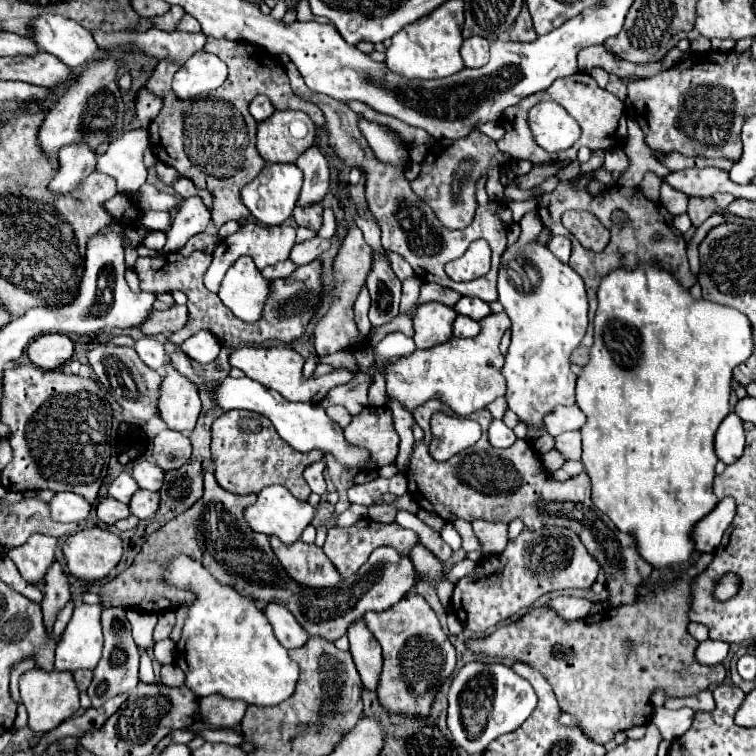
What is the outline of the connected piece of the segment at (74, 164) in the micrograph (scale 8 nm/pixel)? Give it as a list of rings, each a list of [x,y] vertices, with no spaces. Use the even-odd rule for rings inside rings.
[[[69,144],[59,150],[59,170],[49,180],[47,188],[53,194],[67,196],[71,194],[83,178],[87,178],[91,172],[95,172],[95,152],[91,148],[85,148],[85,144]]]

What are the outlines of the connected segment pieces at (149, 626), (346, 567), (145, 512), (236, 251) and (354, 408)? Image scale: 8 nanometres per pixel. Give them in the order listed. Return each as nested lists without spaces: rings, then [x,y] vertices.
[[[129,610],[127,612],[127,620],[131,622],[133,628],[133,638],[135,642],[143,648],[143,650],[151,650],[155,646],[153,640],[153,630],[157,624],[157,614],[149,614],[149,612],[139,612],[139,610]]]
[[[361,518],[357,524],[353,524],[351,528],[347,530],[341,530],[341,528],[331,528],[329,534],[327,534],[327,542],[323,546],[325,554],[329,556],[329,560],[335,564],[335,568],[339,570],[339,574],[343,578],[349,578],[351,574],[355,574],[369,558],[369,554],[375,550],[375,548],[381,548],[381,546],[391,546],[395,548],[403,558],[409,556],[411,548],[419,544],[419,536],[413,532],[413,530],[405,530],[401,528],[399,524],[391,522],[391,524],[381,524],[381,522],[375,522],[371,518]]]
[[[137,490],[129,502],[129,508],[131,508],[131,514],[135,514],[137,518],[151,518],[159,508],[159,494]]]
[[[245,222],[245,224],[241,224],[241,228],[235,234],[231,234],[229,238],[223,238],[217,244],[217,250],[213,252],[213,262],[205,274],[205,286],[211,292],[217,292],[225,272],[229,270],[229,266],[243,254],[249,254],[253,258],[255,266],[261,270],[265,266],[273,266],[277,262],[287,260],[293,246],[295,246],[295,228],[293,226],[285,226],[285,224],[265,226],[265,224],[257,224],[257,222]]]
[[[355,374],[351,382],[335,386],[327,392],[327,396],[319,402],[321,408],[327,408],[329,404],[341,404],[349,410],[349,414],[359,414],[367,404],[367,388],[369,388],[369,376]]]

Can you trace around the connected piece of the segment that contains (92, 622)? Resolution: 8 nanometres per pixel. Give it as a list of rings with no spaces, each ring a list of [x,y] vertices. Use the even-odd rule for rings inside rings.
[[[81,604],[75,608],[61,642],[55,650],[57,670],[93,670],[101,660],[103,632],[101,632],[101,606]]]

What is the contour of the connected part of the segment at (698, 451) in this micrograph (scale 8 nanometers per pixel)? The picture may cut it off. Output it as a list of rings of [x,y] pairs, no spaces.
[[[639,264],[639,268],[631,270],[615,270],[609,276],[601,280],[601,286],[597,290],[599,308],[595,316],[595,344],[591,348],[591,358],[583,372],[577,378],[577,406],[585,412],[587,424],[581,428],[583,434],[583,466],[591,480],[591,494],[593,504],[607,514],[613,524],[621,532],[629,532],[635,542],[639,554],[653,566],[653,568],[669,568],[673,564],[685,564],[691,560],[695,552],[693,542],[693,528],[695,524],[709,514],[719,498],[713,492],[713,478],[715,478],[715,464],[717,464],[717,452],[715,452],[715,434],[723,418],[729,414],[729,392],[731,392],[731,376],[733,368],[741,362],[745,362],[753,352],[753,340],[751,340],[751,324],[749,320],[729,306],[713,304],[707,300],[693,300],[689,292],[685,292],[675,278],[665,272],[663,268],[657,268],[655,264]]]

